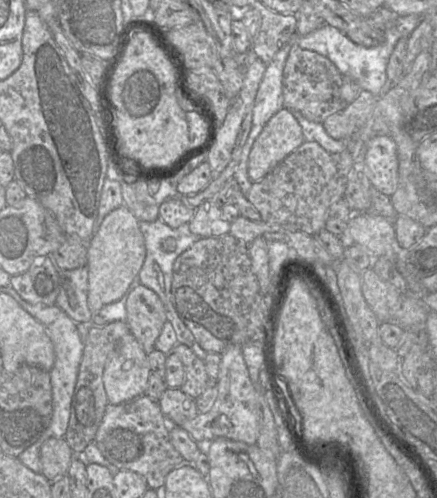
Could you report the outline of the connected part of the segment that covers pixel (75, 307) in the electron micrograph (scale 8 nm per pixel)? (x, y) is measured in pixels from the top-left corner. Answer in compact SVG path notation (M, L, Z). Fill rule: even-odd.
M88 266L59 270L59 295L56 305L77 324L90 323L93 314L88 305Z

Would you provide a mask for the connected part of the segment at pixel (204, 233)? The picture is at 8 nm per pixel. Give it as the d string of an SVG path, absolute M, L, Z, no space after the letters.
M205 202L195 208L188 228L198 237L214 237L230 233L230 222L223 217L221 207Z

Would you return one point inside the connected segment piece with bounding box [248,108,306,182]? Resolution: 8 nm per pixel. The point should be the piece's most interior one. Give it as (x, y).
(282, 134)

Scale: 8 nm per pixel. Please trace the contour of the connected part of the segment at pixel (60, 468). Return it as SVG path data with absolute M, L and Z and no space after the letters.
M50 438L41 448L41 474L49 481L55 481L67 475L73 459L74 451L64 438Z

